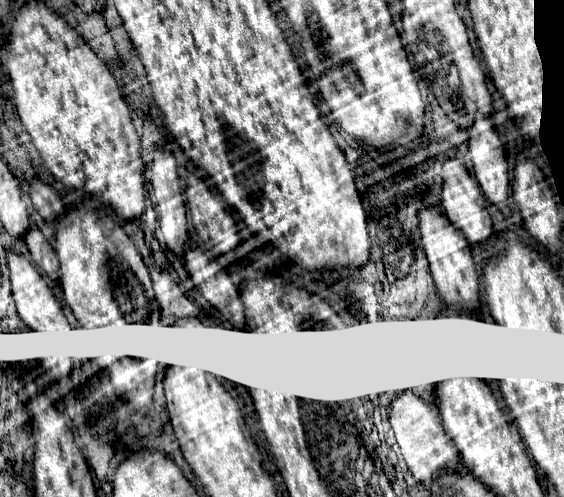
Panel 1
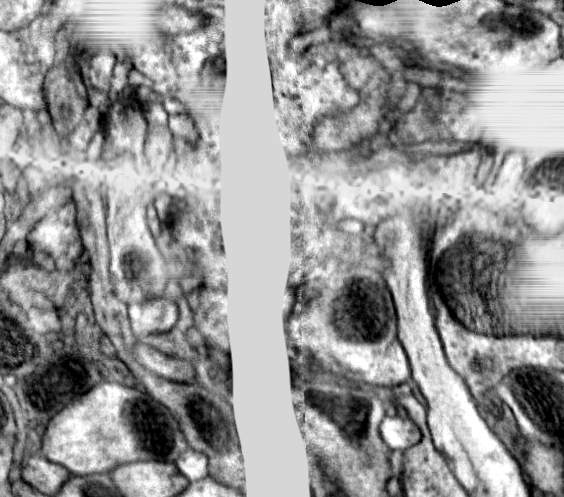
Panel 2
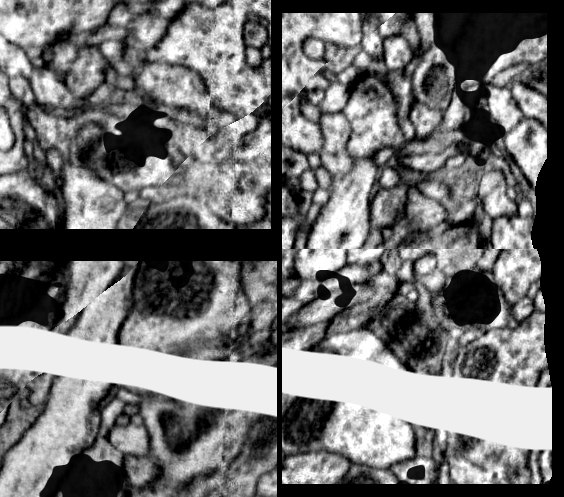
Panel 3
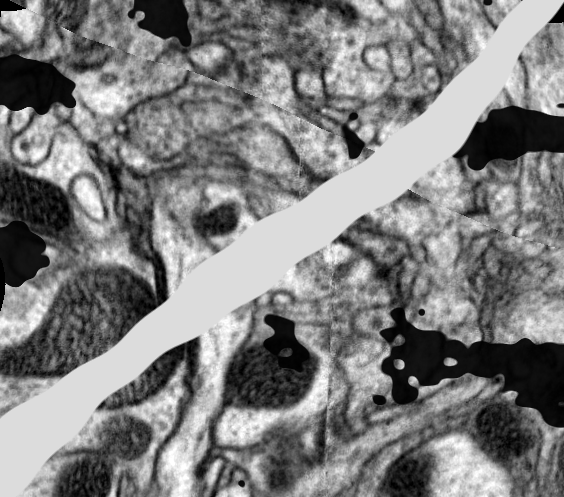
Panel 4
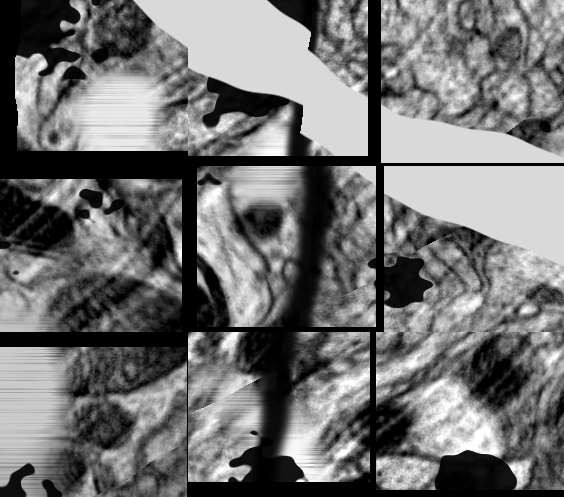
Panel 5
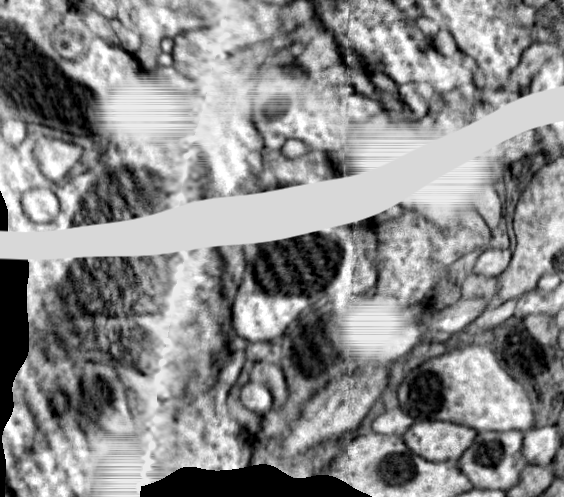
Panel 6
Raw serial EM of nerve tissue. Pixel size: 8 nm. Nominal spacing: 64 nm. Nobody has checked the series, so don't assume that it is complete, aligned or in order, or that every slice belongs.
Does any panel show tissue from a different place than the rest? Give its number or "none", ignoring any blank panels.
1

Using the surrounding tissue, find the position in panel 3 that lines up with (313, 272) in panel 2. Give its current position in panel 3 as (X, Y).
(220, 208)

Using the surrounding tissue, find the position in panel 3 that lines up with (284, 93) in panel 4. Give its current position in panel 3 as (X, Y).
(233, 43)

